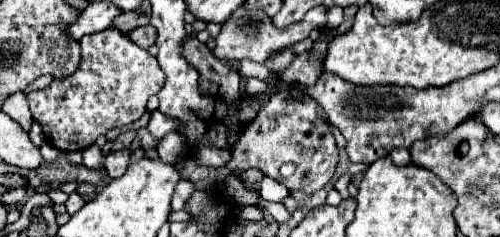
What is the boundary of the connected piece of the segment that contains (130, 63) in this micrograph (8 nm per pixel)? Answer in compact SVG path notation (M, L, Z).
M107 28L103 32L83 36L79 44L81 44L81 64L71 76L53 80L49 88L27 94L31 114L41 124L45 140L63 152L83 150L91 146L97 140L97 136L107 134L107 130L121 128L139 120L147 110L149 96L157 94L165 82L165 74L161 72L155 56L151 56L145 48L139 48L125 32L117 28Z

